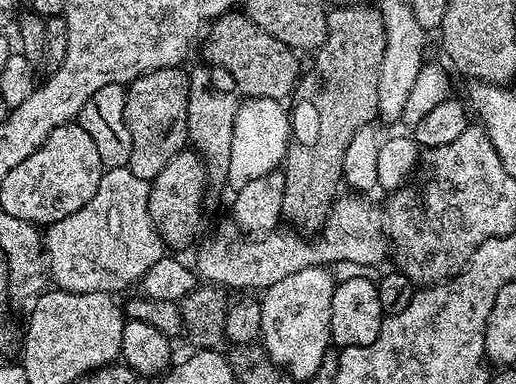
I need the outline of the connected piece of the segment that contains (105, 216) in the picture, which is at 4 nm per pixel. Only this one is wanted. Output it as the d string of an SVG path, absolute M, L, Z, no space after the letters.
M128 166L114 170L106 169L99 180L99 188L79 212L63 216L63 220L51 223L43 234L43 261L47 267L48 277L58 290L71 292L103 292L113 294L125 290L129 285L140 283L141 277L160 258L166 257L165 241L159 236L149 211L150 183L135 176Z

